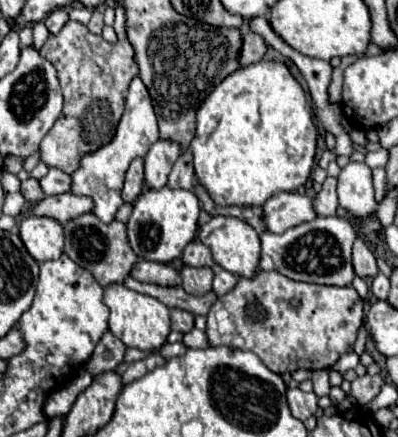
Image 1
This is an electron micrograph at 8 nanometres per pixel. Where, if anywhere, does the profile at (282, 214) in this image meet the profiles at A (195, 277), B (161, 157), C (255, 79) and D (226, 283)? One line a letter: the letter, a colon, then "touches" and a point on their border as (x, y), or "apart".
A: apart
B: apart
C: touches (280, 193)
D: apart

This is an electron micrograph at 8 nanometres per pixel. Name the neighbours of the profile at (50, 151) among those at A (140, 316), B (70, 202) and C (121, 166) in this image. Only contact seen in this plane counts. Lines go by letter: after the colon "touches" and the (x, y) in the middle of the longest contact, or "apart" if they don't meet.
A: apart
B: apart
C: touches (114, 131)

